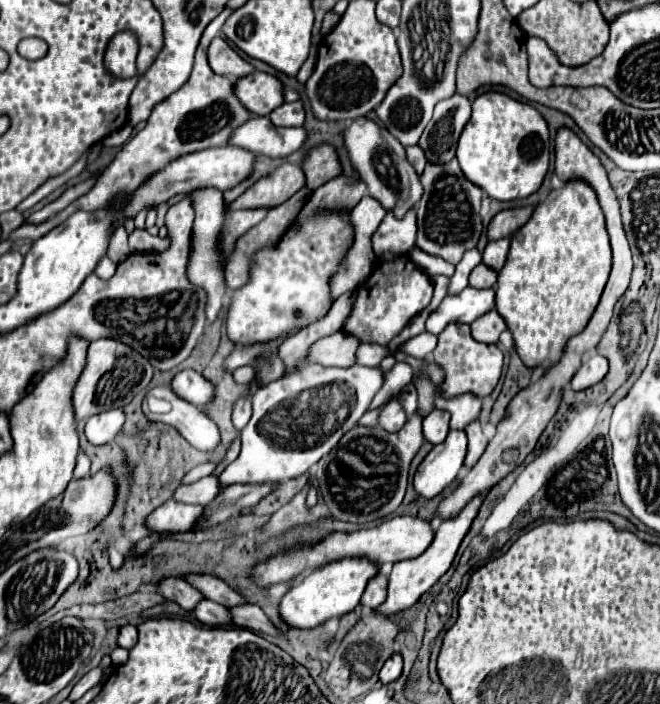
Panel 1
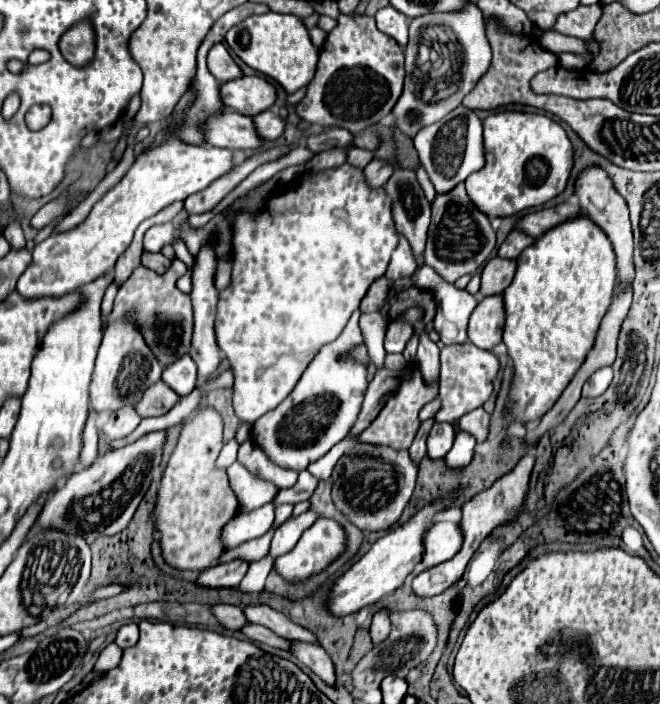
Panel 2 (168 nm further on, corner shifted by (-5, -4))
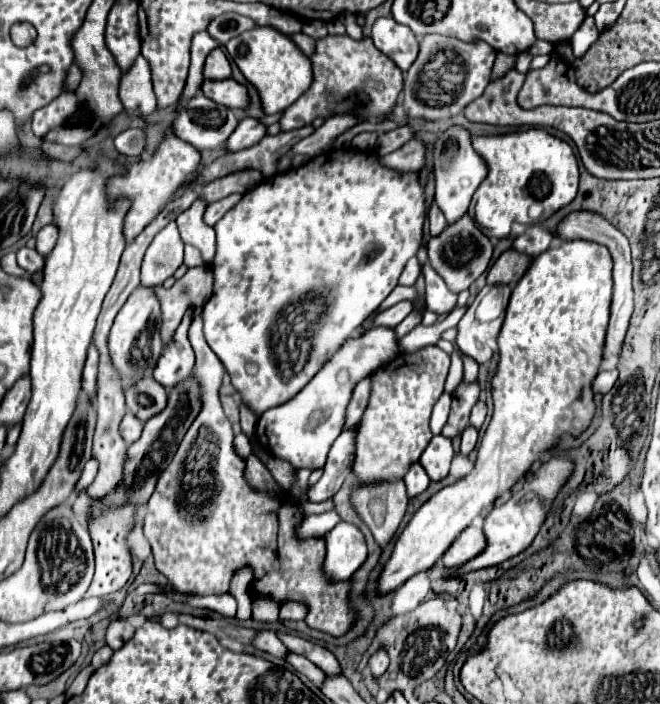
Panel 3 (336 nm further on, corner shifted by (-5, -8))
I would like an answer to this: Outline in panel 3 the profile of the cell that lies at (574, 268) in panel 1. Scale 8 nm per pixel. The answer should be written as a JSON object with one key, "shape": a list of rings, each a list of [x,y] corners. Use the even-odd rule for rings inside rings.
{"shape":[[[572,240],[562,242],[558,248],[550,248],[534,258],[526,276],[522,276],[522,280],[512,290],[506,318],[498,336],[500,362],[494,378],[490,380],[494,414],[480,442],[476,464],[466,478],[436,492],[414,514],[410,524],[400,534],[394,546],[394,554],[380,576],[378,586],[382,594],[402,586],[414,574],[432,568],[476,516],[486,514],[498,498],[512,492],[516,482],[520,482],[530,472],[532,464],[540,458],[542,452],[558,446],[562,434],[568,432],[572,436],[580,436],[590,426],[596,412],[592,382],[600,372],[602,348],[610,318],[610,302],[612,260],[608,248],[584,240]]]}

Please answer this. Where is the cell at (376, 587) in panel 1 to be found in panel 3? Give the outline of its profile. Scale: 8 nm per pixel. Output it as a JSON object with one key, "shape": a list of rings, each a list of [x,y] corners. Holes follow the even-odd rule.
{"shape":[[[376,652],[372,658],[370,658],[370,662],[368,662],[368,666],[370,666],[370,670],[372,670],[372,676],[374,678],[380,678],[386,670],[388,670],[388,656],[386,656],[386,652]]]}

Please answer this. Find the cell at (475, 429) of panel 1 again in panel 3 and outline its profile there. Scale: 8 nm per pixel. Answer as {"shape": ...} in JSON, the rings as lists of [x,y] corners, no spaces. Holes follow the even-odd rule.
{"shape":[[[478,400],[476,406],[472,408],[472,416],[470,416],[470,424],[474,428],[480,428],[484,424],[484,418],[486,418],[486,402],[484,400]]]}

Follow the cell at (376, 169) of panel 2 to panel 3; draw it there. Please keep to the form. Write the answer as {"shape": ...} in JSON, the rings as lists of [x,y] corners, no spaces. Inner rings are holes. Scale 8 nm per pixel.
{"shape":[[[414,138],[396,152],[382,158],[382,162],[400,172],[416,172],[422,170],[426,164],[426,146],[422,140]]]}

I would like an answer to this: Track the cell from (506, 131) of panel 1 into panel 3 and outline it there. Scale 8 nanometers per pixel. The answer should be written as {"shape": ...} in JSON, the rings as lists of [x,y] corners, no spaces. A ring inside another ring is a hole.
{"shape":[[[530,128],[530,130],[522,130],[522,132],[512,132],[512,134],[504,134],[504,136],[473,136],[472,146],[474,150],[484,158],[488,174],[482,180],[482,184],[478,186],[476,194],[474,194],[474,220],[480,226],[482,234],[488,238],[508,238],[512,232],[512,224],[534,224],[536,220],[530,218],[528,210],[532,204],[540,202],[544,212],[542,212],[542,220],[550,218],[554,212],[558,212],[560,208],[564,208],[566,204],[570,204],[576,198],[578,192],[578,162],[576,156],[572,152],[572,148],[560,140],[554,138],[552,134],[544,132],[542,128]]]}

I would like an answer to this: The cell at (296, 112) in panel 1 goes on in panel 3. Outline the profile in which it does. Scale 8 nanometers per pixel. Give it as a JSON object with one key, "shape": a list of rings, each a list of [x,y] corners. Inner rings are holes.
{"shape":[[[244,118],[244,120],[238,122],[236,130],[230,134],[224,148],[228,152],[238,152],[238,150],[244,150],[244,148],[250,148],[250,146],[258,144],[264,136],[266,136],[266,128],[258,120]]]}

